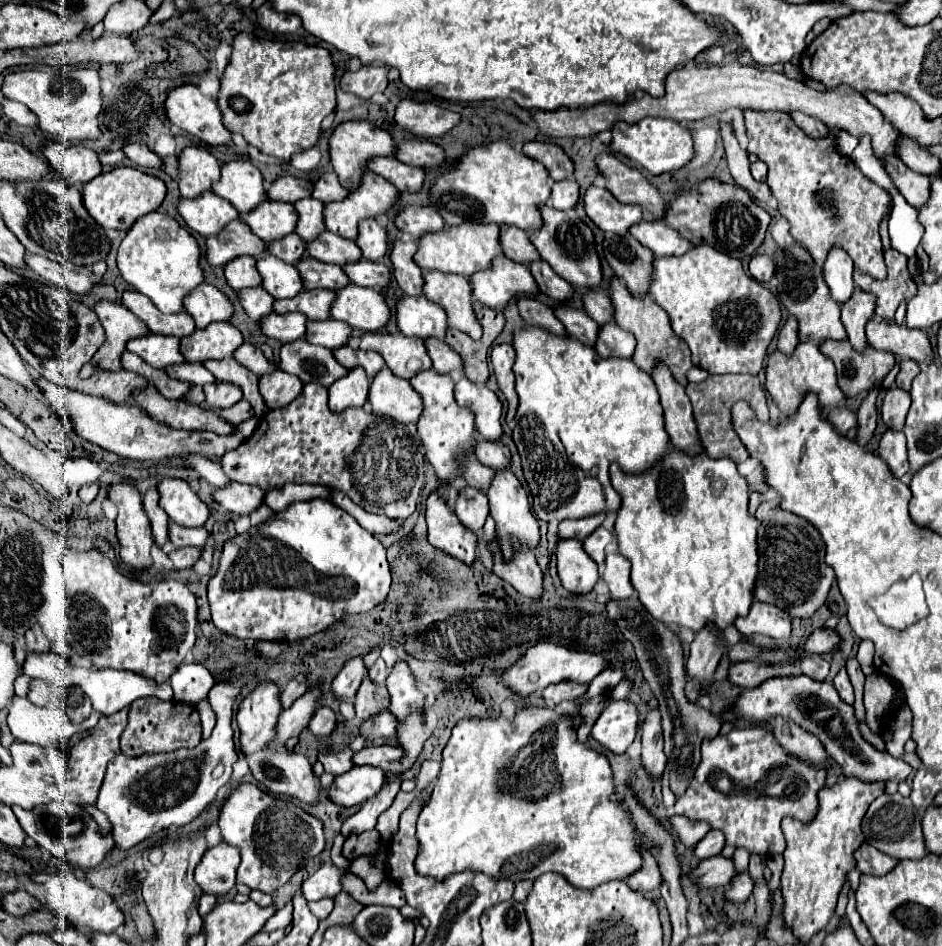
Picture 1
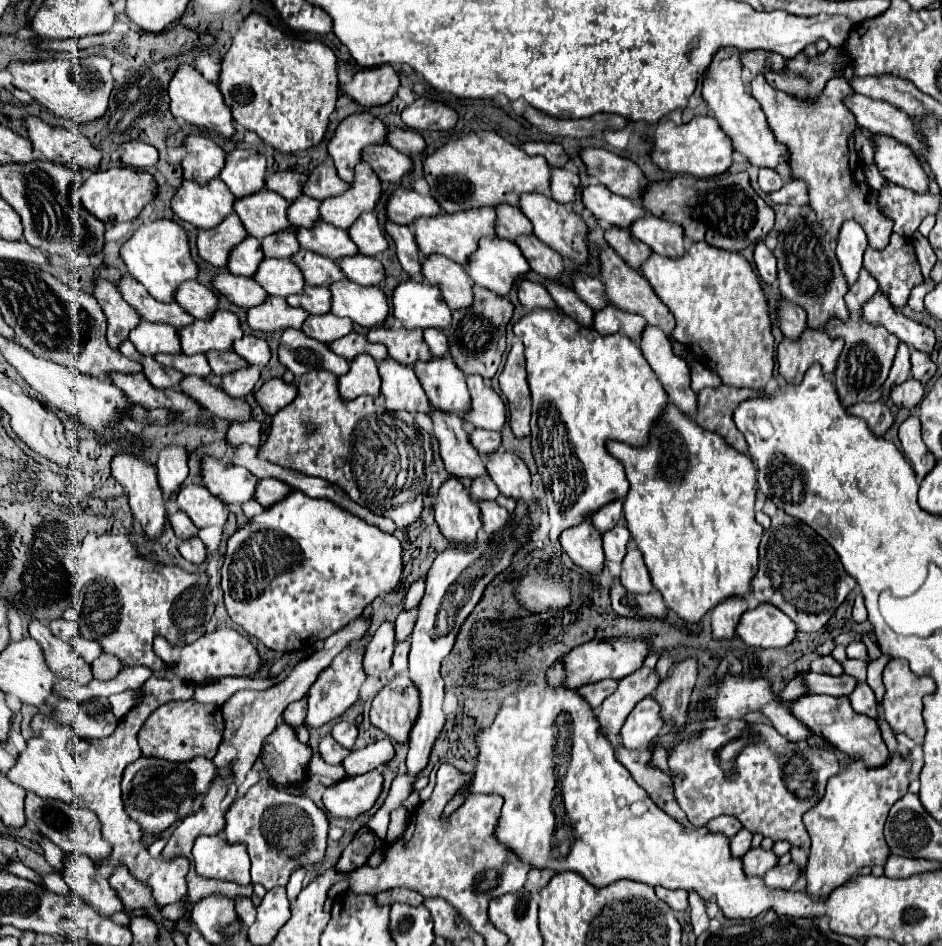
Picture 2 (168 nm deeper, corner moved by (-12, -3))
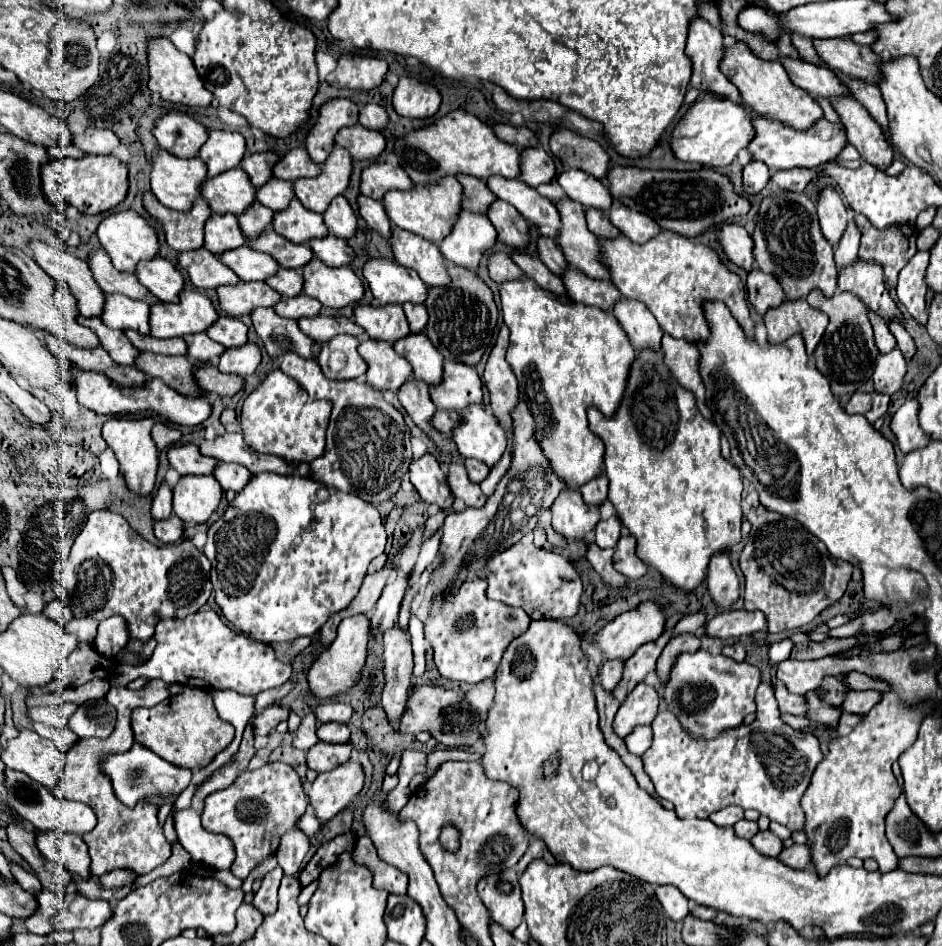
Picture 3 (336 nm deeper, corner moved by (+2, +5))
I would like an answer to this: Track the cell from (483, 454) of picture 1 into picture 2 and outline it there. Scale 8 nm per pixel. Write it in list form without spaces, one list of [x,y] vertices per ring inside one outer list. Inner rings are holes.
[[[475,428],[475,430],[469,434],[469,442],[477,448],[479,454],[487,454],[487,452],[493,452],[495,448],[499,448],[499,444],[501,444],[501,434],[499,434],[499,432],[489,432],[489,430]]]

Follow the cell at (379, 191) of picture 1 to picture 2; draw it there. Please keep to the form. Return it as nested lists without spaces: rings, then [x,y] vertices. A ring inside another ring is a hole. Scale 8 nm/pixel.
[[[369,164],[355,166],[355,180],[341,196],[331,196],[321,202],[319,214],[325,222],[347,230],[363,212],[373,210],[381,196],[381,182]]]

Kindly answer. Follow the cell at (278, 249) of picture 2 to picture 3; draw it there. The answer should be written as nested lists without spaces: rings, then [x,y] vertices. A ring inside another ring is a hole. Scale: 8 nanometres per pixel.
[[[257,202],[245,214],[239,216],[239,226],[247,238],[253,238],[257,234],[261,236],[261,232],[265,232],[265,228],[271,222],[273,222],[273,212]]]

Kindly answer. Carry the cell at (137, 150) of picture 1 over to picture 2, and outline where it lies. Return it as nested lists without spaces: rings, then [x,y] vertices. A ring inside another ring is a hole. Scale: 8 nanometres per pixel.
[[[145,142],[121,144],[121,162],[133,168],[151,168],[157,164],[157,150]]]

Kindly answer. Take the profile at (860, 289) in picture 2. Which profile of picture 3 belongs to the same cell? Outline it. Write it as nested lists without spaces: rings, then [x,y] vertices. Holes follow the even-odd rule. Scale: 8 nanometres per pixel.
[[[849,220],[849,226],[841,238],[841,242],[835,248],[835,264],[837,268],[847,268],[849,264],[855,264],[859,250],[859,230],[855,228],[853,220]]]

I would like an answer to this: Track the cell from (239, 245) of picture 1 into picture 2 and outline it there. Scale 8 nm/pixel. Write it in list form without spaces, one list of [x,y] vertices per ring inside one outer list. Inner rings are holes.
[[[231,212],[219,226],[197,232],[197,250],[205,262],[213,264],[215,268],[223,268],[227,264],[231,246],[239,244],[243,238],[247,238],[247,232],[243,232],[241,220],[235,216],[235,212]]]

